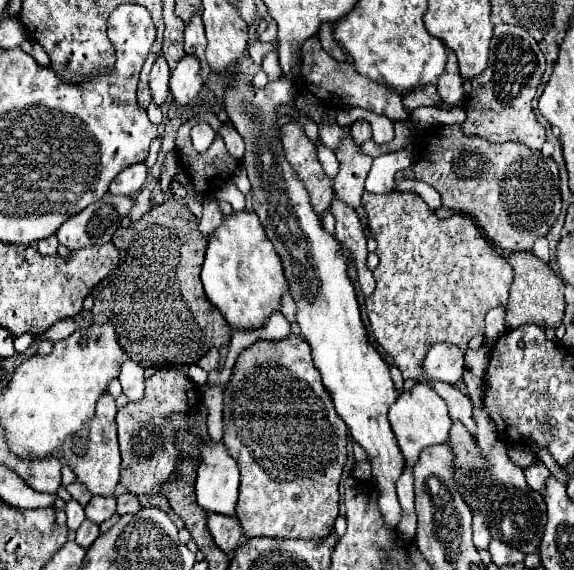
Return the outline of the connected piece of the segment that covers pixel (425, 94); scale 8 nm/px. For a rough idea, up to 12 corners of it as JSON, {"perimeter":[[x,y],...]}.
{"perimeter":[[434,85],[408,93],[404,107],[413,111],[434,107],[440,97]]}

